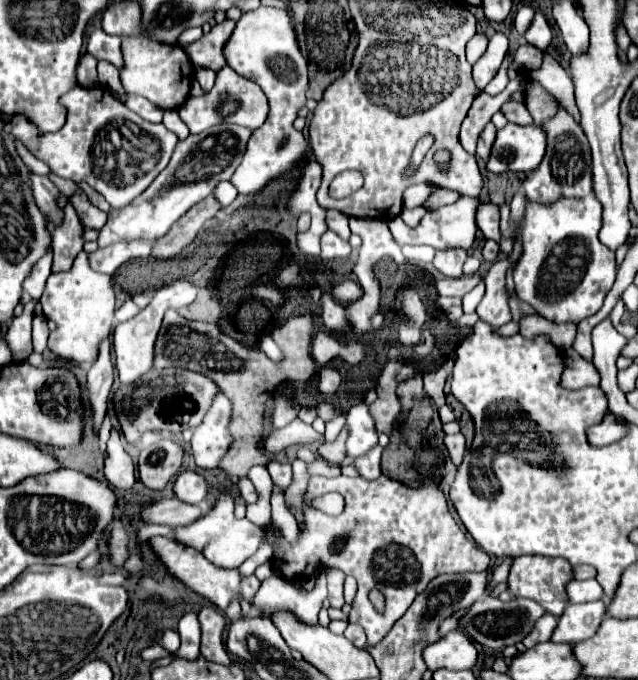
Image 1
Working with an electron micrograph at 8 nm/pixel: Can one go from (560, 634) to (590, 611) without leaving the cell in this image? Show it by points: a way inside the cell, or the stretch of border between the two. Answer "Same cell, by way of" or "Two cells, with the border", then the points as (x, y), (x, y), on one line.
Same cell, by way of (571, 633), (576, 620)

